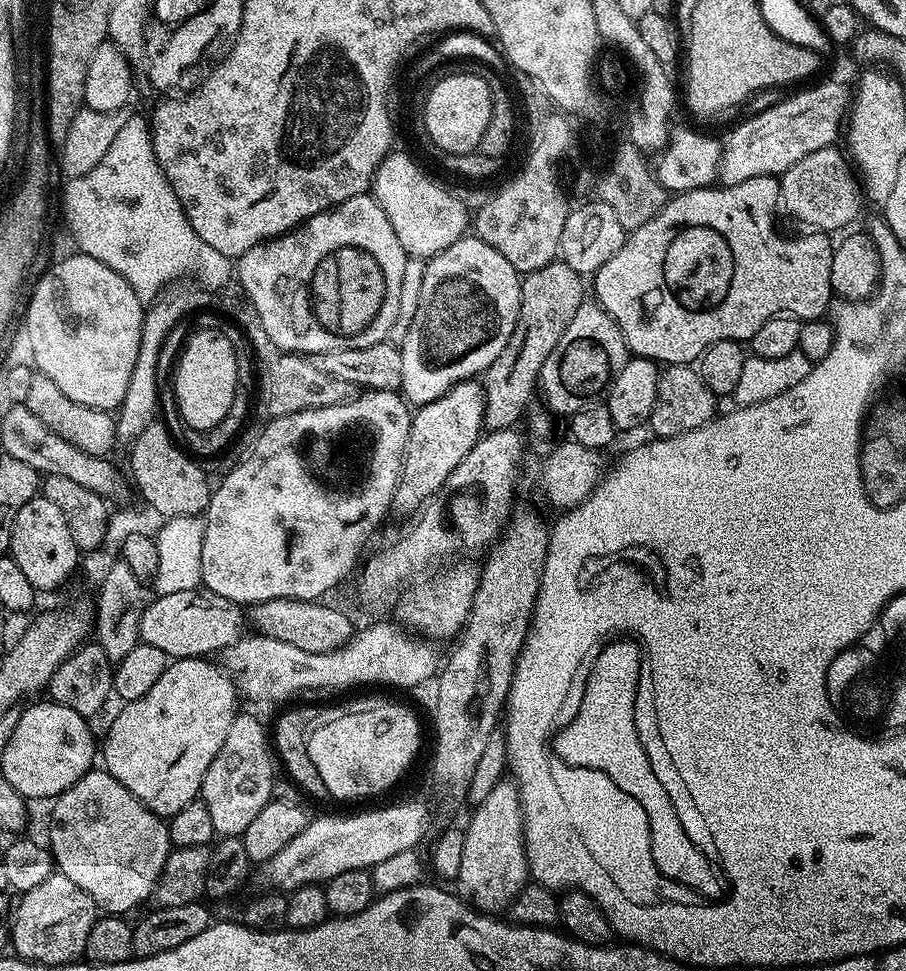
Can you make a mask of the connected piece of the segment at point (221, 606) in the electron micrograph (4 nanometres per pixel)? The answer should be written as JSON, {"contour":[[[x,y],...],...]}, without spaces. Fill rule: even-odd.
{"contour":[[[206,587],[181,590],[178,594],[156,596],[147,601],[142,614],[140,639],[162,650],[172,660],[208,658],[221,650],[233,647],[245,635],[246,616],[241,605],[214,594]]]}

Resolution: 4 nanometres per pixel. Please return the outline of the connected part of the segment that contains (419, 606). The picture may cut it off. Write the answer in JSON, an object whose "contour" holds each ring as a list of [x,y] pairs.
{"contour":[[[456,562],[445,570],[441,576],[420,584],[417,588],[407,587],[401,591],[395,605],[395,619],[405,629],[424,638],[435,638],[437,641],[459,637],[468,623],[468,615],[474,602],[474,594],[478,590],[480,574],[477,565],[472,562]]]}

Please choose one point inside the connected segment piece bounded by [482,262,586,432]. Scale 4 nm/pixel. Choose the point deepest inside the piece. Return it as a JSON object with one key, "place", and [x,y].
{"place":[549,297]}

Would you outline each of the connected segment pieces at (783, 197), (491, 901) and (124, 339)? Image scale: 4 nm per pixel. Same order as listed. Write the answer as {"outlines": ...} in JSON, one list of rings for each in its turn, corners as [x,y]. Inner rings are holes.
{"outlines":[[[[836,146],[816,150],[806,155],[779,177],[780,204],[796,220],[801,220],[809,229],[836,234],[839,228],[852,224],[860,212],[862,184],[854,171],[854,165]]],[[[502,779],[471,811],[472,818],[463,829],[461,869],[454,884],[457,895],[473,908],[494,914],[511,904],[530,876],[524,850],[524,811],[520,805],[520,789],[511,779]]],[[[75,255],[58,261],[56,265],[53,263],[32,289],[26,313],[28,344],[32,347],[31,363],[35,371],[50,378],[50,382],[54,382],[54,386],[58,386],[66,398],[82,406],[116,410],[122,398],[126,398],[130,374],[134,374],[146,308],[122,274],[110,270],[110,266],[98,262],[98,258]]]]}

